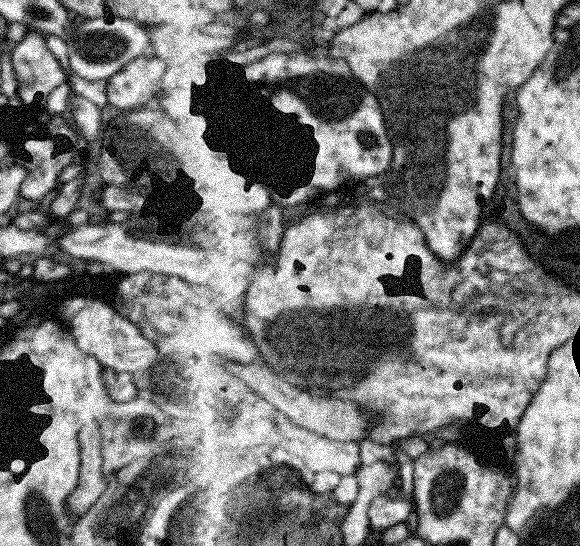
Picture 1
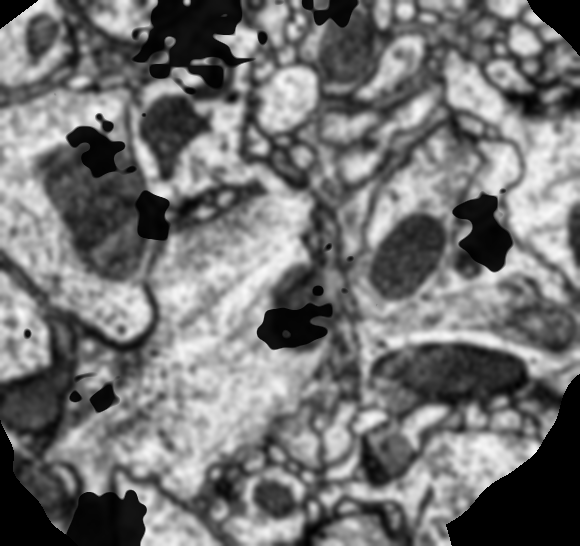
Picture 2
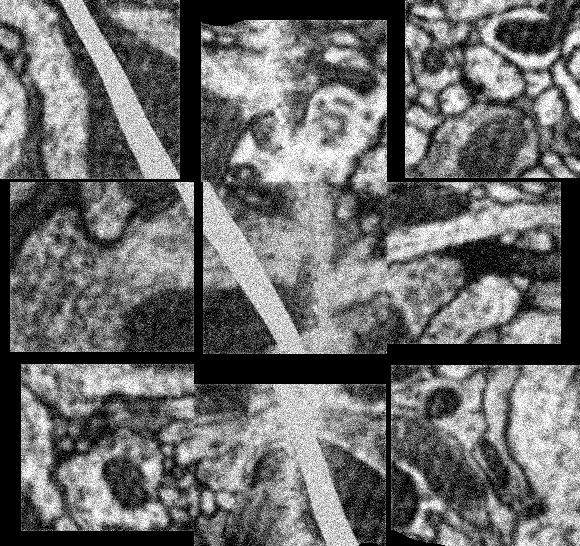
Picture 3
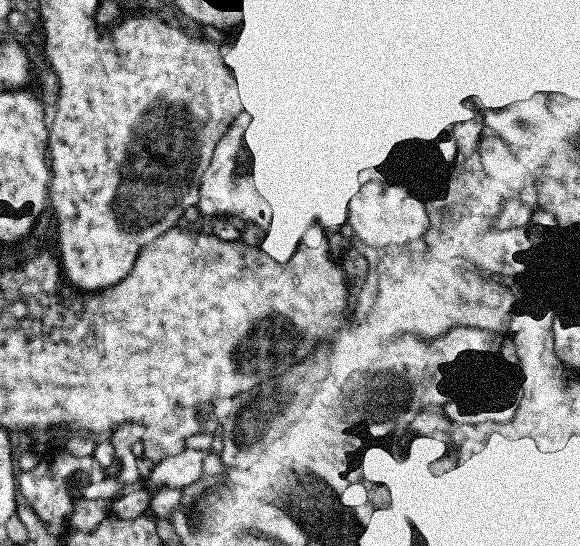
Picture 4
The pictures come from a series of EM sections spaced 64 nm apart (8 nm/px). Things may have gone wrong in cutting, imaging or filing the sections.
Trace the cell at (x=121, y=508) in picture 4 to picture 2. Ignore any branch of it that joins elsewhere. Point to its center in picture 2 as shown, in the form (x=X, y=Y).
(x=410, y=490)

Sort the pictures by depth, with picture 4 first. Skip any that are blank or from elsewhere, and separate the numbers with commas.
4, 2, 1, 3

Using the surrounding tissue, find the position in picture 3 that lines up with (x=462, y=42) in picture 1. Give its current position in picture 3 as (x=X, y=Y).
(x=127, y=58)

